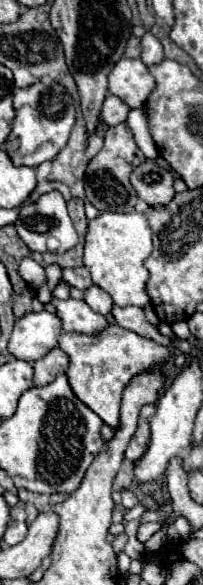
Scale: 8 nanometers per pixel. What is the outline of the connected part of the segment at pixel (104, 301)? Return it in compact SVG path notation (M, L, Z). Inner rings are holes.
M92 285L90 289L86 289L84 301L90 305L92 311L96 311L96 313L100 313L100 315L104 315L104 317L108 317L108 315L112 313L112 307L114 307L112 297L110 297L104 289L100 289L100 287L96 287L96 285Z

